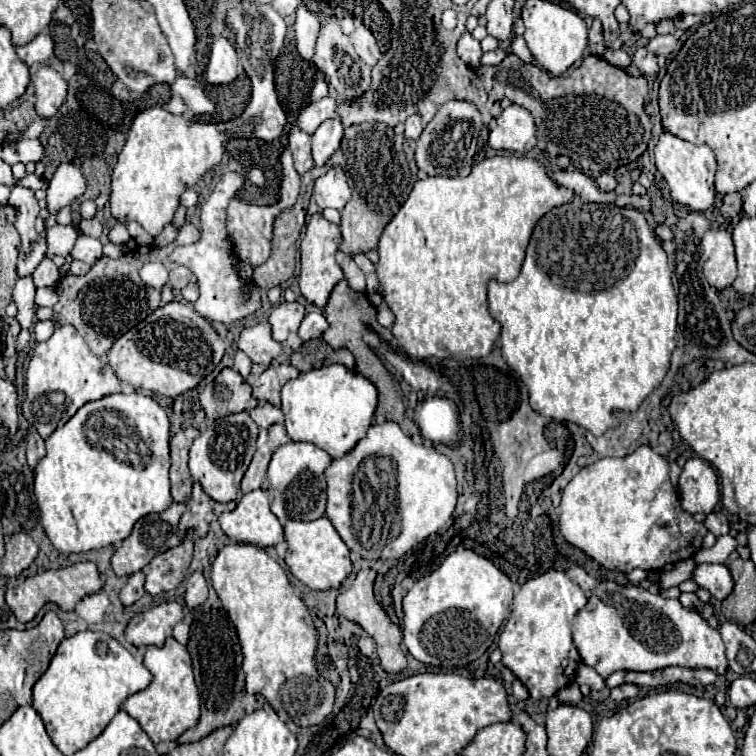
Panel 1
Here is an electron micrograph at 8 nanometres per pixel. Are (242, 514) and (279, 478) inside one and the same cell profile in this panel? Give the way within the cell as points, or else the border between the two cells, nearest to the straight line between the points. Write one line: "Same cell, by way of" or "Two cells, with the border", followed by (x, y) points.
Two cells, with the border (268, 494), (270, 497), (270, 510), (278, 517), (278, 520), (283, 525)

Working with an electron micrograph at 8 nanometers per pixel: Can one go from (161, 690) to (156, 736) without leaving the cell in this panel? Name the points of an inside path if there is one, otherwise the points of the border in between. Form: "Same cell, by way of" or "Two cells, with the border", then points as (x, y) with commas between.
Same cell, by way of (159, 713)

